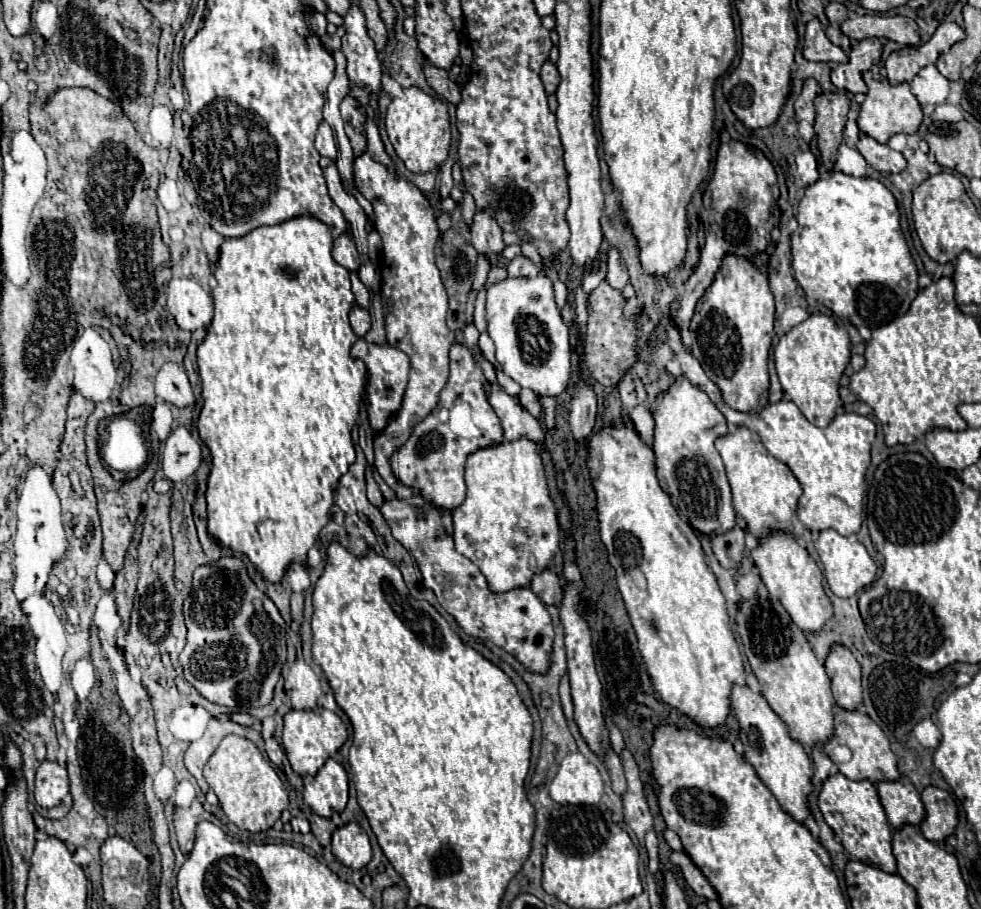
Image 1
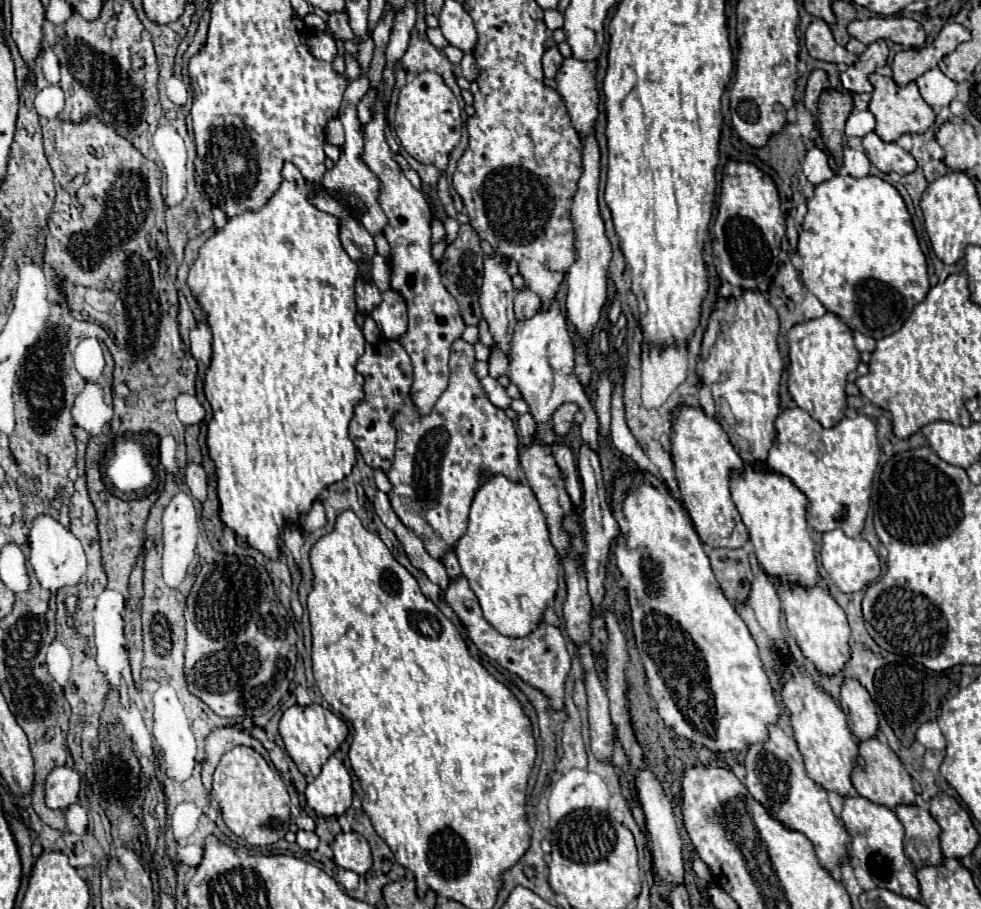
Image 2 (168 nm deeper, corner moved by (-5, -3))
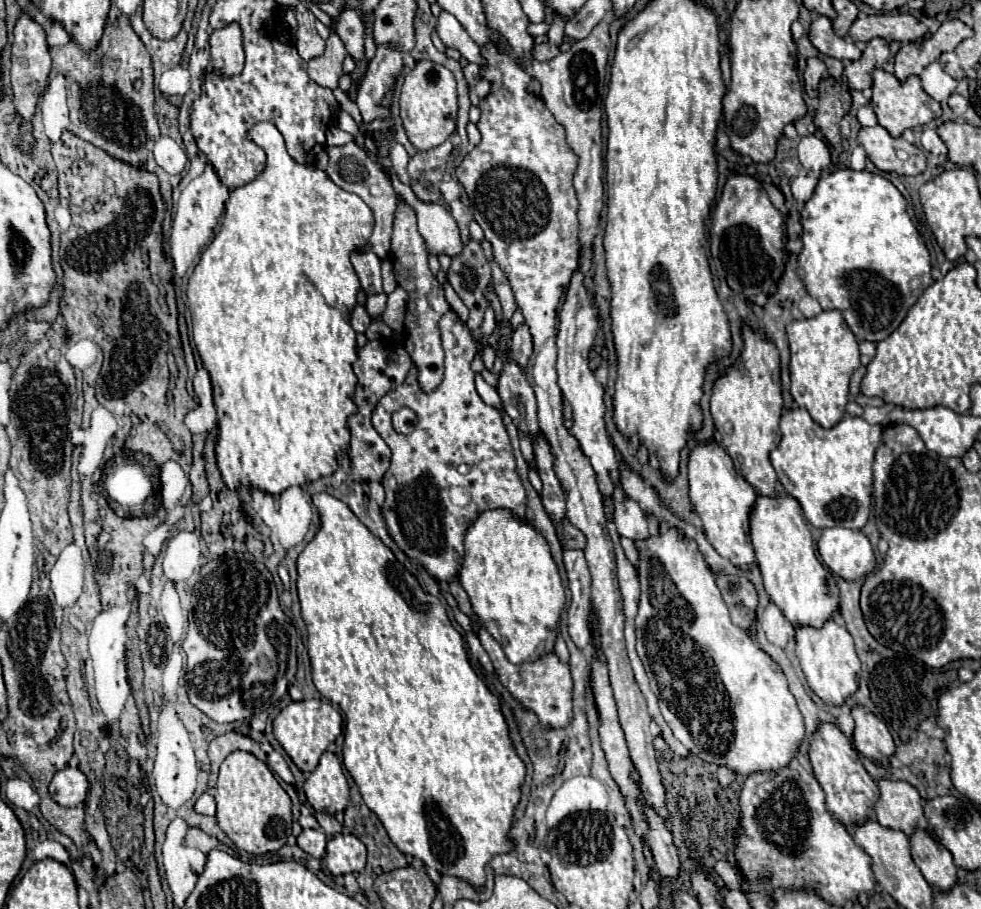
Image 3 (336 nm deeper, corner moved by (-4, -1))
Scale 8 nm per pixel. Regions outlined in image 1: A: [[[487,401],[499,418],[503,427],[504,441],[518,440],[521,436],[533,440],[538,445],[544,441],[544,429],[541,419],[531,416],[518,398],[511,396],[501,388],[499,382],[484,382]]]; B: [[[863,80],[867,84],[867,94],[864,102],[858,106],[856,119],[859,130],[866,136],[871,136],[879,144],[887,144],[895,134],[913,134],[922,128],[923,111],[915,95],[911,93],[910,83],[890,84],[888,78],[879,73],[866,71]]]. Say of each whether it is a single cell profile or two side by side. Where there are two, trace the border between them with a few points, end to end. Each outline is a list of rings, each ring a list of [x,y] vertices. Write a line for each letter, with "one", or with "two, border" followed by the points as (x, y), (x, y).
A: one
B: one

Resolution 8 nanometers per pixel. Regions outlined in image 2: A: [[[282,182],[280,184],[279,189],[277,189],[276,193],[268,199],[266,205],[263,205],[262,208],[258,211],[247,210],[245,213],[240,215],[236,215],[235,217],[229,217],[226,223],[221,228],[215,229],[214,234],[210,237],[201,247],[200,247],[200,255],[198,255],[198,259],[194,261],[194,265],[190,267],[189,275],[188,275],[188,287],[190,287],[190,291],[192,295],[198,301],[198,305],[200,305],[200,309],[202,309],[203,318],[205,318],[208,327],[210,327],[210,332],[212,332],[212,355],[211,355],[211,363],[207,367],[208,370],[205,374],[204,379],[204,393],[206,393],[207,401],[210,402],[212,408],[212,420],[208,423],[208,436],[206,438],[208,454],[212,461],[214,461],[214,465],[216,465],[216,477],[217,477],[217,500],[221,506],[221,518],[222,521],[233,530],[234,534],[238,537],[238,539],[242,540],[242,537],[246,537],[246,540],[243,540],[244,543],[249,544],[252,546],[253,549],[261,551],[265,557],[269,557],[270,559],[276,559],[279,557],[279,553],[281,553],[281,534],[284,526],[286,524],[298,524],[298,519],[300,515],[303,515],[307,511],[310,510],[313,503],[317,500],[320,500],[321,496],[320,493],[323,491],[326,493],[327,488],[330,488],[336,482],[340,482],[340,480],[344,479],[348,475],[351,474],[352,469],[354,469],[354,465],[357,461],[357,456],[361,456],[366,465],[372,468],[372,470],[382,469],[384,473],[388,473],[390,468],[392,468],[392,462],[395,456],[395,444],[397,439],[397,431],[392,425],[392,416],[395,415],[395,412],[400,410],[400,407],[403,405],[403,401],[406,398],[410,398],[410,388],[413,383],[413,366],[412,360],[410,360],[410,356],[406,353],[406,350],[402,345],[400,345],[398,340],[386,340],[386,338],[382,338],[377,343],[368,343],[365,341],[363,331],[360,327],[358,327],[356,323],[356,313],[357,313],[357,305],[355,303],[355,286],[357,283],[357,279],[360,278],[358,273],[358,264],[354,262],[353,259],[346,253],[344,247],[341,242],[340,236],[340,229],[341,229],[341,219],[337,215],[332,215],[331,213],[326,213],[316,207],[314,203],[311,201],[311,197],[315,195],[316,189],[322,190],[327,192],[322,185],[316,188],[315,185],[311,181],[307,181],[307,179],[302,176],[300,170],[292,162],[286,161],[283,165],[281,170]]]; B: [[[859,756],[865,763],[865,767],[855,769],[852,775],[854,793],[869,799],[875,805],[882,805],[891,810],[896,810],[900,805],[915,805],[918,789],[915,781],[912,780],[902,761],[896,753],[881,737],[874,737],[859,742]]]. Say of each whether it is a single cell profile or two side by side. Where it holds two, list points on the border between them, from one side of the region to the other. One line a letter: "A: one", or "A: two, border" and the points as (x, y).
A: two, border (367, 342), (354, 365), (363, 378), (364, 396), (348, 423), (348, 436), (358, 454)
B: one

